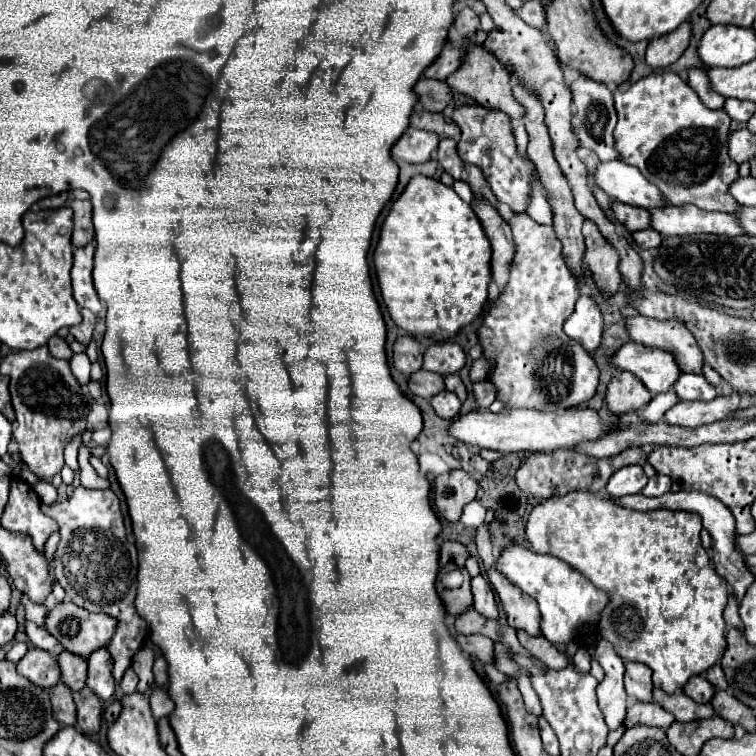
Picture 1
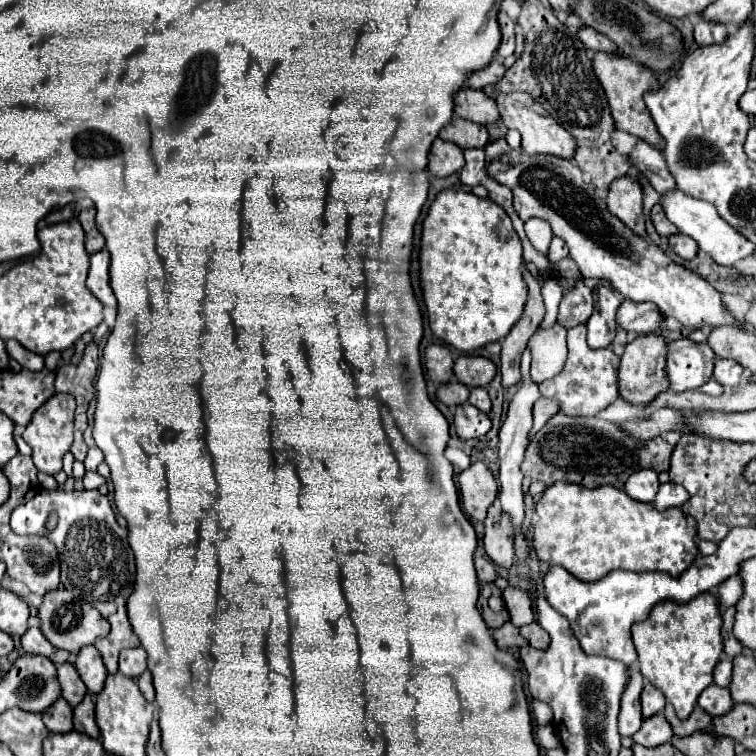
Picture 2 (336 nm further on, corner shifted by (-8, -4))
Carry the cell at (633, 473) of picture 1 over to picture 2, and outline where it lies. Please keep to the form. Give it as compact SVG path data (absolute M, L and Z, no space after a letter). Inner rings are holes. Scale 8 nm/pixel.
M637 470L633 476L629 476L625 484L625 492L639 502L653 502L657 490L659 490L659 480L657 472L653 470Z

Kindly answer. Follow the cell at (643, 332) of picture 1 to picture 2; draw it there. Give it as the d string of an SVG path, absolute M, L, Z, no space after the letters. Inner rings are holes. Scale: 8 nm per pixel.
M623 300L617 310L617 324L635 334L659 332L663 326L663 316L651 302L631 302Z

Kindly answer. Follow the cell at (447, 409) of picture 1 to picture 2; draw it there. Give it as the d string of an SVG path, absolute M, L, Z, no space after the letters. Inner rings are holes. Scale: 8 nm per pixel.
M469 402L457 406L457 410L455 410L455 430L457 430L461 440L481 438L489 432L489 428L491 428L491 420L485 412L471 406Z

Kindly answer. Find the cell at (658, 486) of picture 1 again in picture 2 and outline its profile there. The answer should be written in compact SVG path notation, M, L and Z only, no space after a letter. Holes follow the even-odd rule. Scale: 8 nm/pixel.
M667 482L667 484L661 484L653 504L655 504L657 510L663 512L663 510L673 508L673 506L683 506L687 500L689 500L689 492L683 486Z

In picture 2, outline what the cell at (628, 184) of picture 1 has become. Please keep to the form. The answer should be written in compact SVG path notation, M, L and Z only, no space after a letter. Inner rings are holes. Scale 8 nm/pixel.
M673 190L669 194L663 196L663 202L661 202L667 218L679 228L681 234L687 234L691 236L699 248L703 252L707 252L717 264L723 264L723 266L733 266L735 262L747 258L747 256L753 256L755 252L755 244L749 242L737 228L729 226L719 214L717 210L709 204L709 202L703 202L703 200L697 200L697 198L689 198L687 194L683 194L681 190Z

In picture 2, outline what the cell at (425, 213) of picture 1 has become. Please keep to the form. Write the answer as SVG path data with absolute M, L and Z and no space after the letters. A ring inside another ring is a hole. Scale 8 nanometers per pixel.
M443 190L429 208L421 236L421 286L433 334L461 352L503 340L527 302L523 250L509 216L489 198Z

